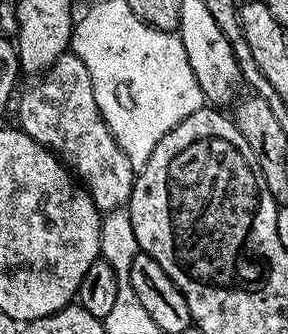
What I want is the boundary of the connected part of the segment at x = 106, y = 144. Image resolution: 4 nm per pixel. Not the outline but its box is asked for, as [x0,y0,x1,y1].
[16,53,137,213]

